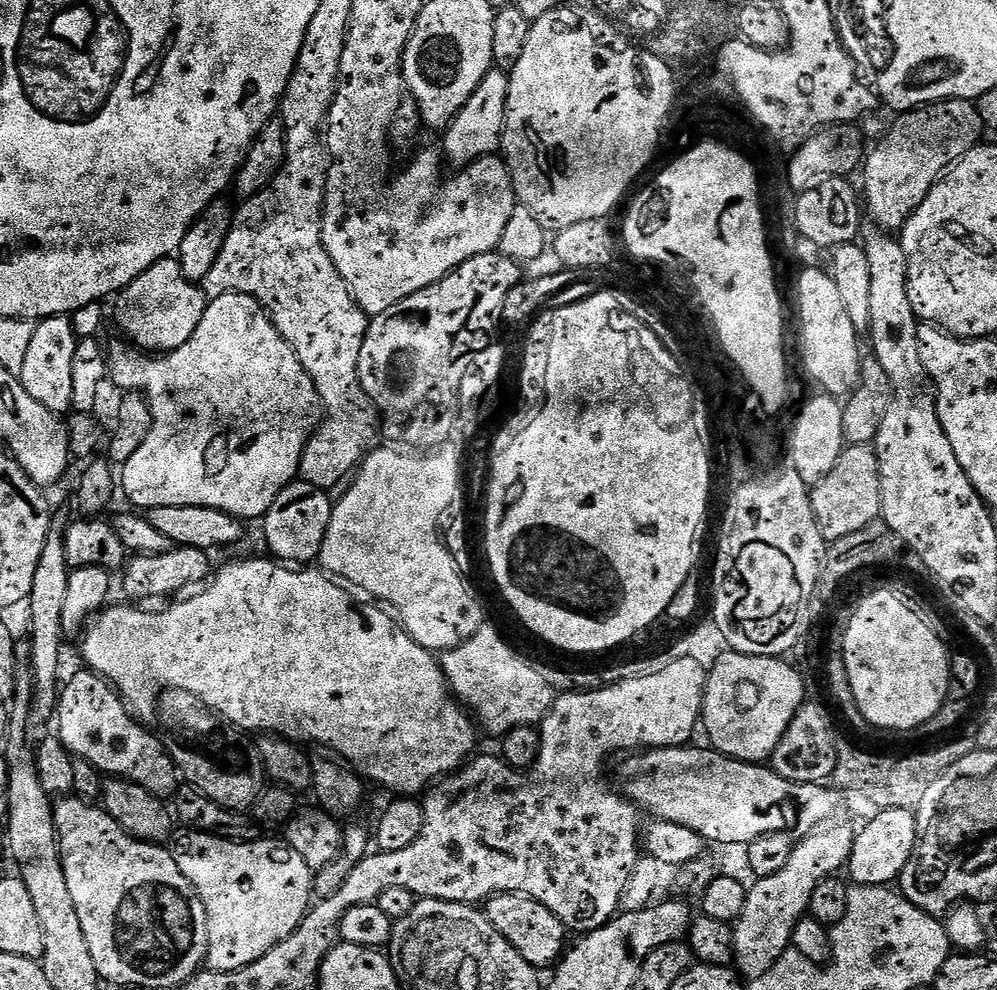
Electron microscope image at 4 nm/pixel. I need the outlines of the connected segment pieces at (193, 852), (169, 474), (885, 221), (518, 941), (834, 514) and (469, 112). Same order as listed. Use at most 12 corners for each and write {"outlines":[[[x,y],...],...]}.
{"outlines":[[[181,827],[178,870],[206,906],[207,967],[290,938],[314,869],[283,839]],[[252,296],[186,346],[107,349],[152,429],[129,505],[263,518],[316,387]],[[970,100],[895,117],[862,165],[871,223],[896,234],[981,139]],[[521,892],[486,902],[494,930],[532,968],[566,951],[564,923]],[[866,444],[845,447],[811,489],[825,541],[872,528],[880,471]],[[493,66],[443,129],[453,169],[501,151],[509,73]]]}

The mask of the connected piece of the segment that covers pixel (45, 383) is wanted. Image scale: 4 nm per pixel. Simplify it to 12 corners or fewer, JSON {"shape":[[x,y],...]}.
{"shape":[[69,317],[37,323],[18,377],[52,413],[72,407]]}

